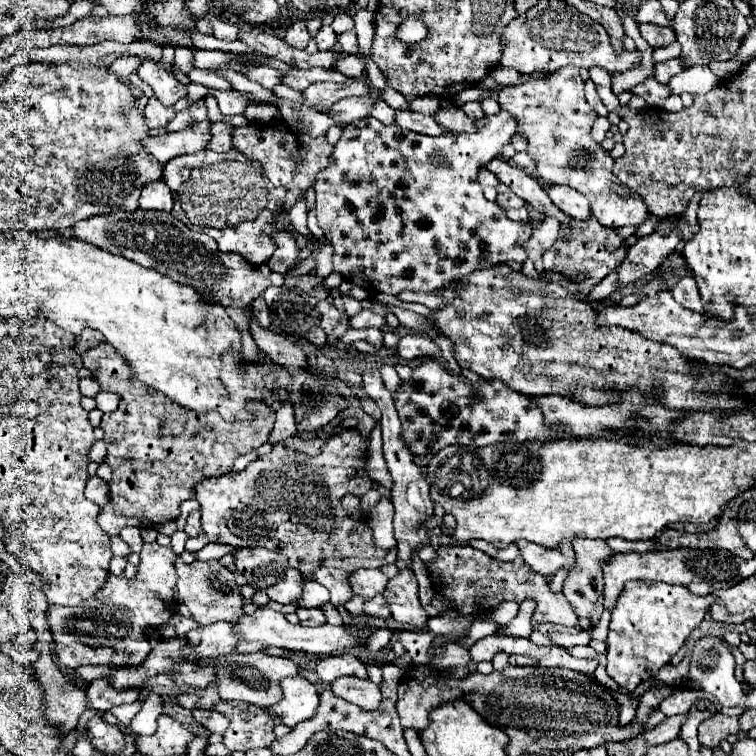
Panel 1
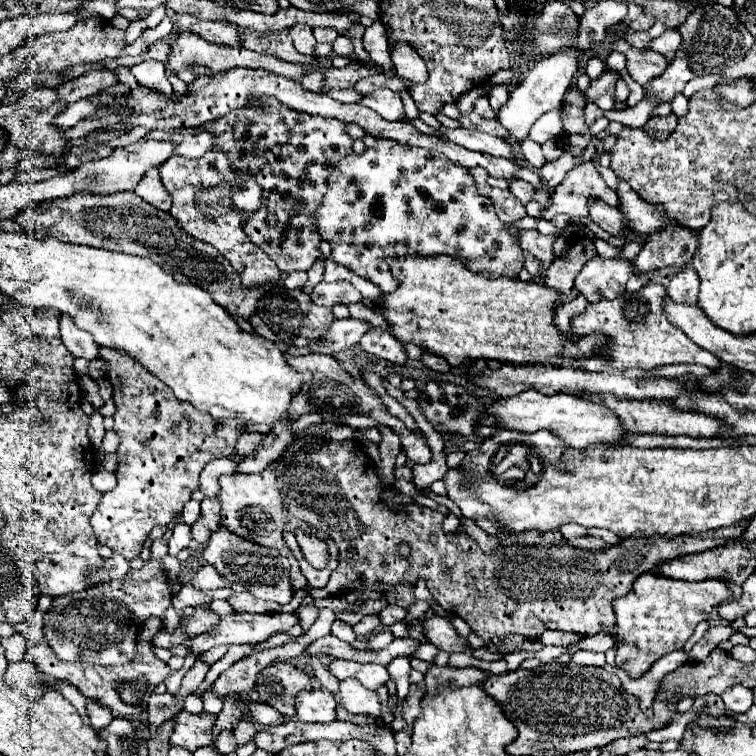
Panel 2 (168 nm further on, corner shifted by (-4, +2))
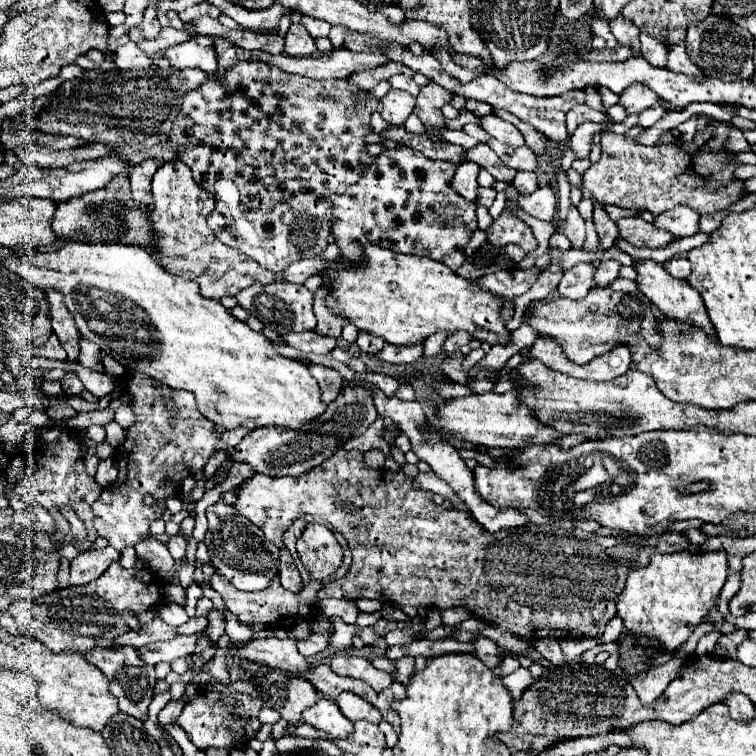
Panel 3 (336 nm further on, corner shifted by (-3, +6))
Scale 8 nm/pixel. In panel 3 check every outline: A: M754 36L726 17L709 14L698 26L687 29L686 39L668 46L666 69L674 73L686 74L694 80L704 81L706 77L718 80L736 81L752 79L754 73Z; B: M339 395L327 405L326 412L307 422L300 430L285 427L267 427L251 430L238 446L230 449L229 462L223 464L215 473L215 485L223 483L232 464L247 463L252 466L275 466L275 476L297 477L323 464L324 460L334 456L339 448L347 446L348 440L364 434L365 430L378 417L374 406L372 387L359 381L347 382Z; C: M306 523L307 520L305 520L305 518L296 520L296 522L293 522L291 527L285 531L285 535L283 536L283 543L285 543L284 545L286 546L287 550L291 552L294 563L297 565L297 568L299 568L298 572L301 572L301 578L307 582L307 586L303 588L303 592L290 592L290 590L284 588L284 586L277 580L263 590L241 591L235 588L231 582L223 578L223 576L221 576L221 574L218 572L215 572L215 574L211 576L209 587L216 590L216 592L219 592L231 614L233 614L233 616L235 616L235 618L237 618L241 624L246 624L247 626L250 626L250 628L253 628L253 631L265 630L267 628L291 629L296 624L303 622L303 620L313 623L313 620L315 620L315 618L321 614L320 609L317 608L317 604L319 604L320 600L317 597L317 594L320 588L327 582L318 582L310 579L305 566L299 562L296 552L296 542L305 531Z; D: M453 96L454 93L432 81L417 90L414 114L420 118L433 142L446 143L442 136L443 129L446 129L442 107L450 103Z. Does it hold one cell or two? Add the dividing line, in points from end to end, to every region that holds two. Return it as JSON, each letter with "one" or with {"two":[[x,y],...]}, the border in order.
{"A":{"two":[[684,42],[688,57],[706,76]]},"B":"one","C":"one","D":"one"}

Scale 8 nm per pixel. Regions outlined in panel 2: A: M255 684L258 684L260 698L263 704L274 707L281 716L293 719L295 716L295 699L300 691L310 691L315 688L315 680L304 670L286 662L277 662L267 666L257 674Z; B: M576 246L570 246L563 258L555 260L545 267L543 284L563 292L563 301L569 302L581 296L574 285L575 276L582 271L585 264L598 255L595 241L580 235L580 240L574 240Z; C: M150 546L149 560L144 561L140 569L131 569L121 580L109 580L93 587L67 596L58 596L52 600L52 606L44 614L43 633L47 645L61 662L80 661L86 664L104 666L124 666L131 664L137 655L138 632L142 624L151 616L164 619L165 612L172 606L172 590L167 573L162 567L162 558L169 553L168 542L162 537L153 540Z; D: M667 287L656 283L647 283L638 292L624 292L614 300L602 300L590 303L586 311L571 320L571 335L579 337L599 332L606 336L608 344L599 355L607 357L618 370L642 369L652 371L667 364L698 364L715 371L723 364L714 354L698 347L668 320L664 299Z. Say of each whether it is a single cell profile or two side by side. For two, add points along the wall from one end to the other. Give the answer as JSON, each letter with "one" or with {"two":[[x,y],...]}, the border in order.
{"A":"one","B":"one","C":"one","D":"one"}

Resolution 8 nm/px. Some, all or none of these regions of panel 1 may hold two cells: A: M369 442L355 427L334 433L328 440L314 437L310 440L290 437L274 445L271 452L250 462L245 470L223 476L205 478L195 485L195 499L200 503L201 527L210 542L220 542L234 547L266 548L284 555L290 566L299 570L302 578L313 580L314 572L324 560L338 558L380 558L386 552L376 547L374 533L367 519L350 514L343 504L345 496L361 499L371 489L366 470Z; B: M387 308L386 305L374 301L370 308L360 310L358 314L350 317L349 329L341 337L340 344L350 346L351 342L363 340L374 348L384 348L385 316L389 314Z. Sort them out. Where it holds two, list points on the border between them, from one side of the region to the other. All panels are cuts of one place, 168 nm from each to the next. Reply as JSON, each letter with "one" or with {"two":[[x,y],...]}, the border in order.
{"A":"one","B":{"two":[[349,329],[365,327],[383,329]]}}

